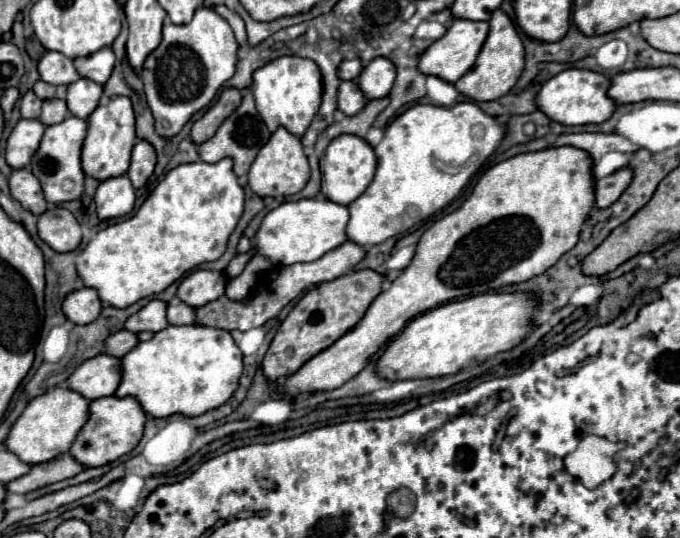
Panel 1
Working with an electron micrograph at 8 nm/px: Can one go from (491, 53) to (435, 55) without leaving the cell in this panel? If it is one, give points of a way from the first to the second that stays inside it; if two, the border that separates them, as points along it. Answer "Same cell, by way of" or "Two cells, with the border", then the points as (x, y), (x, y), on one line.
Two cells, with the border (455, 84), (475, 65), (478, 54), (481, 52), (482, 46), (485, 44), (489, 34), (489, 22)

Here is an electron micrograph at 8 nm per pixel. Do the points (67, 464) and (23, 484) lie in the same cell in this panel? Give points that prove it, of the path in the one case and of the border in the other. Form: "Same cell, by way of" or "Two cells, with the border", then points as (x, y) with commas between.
Same cell, by way of (45, 477)

